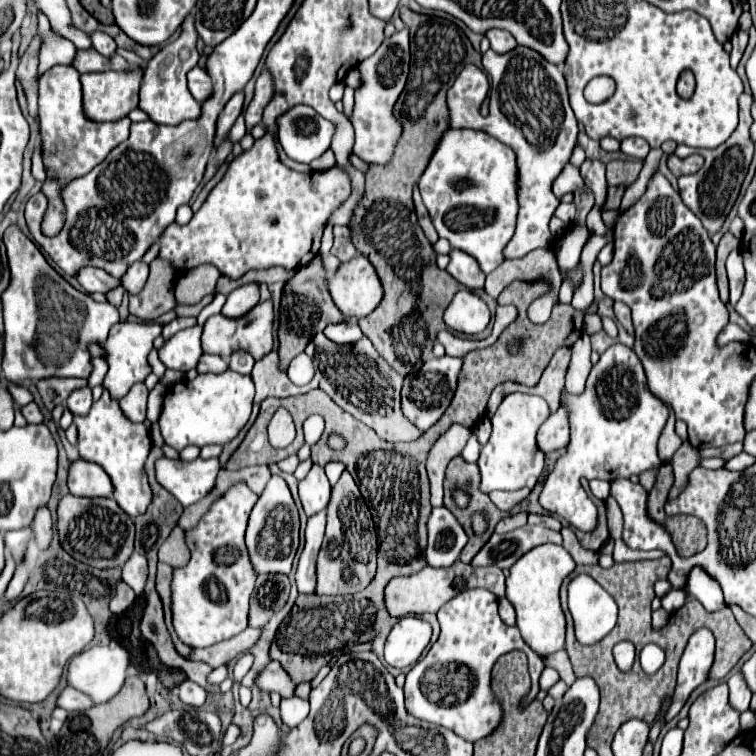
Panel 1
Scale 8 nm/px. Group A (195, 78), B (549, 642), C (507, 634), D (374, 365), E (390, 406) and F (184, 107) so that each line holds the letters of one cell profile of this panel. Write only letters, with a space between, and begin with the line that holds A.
A
B
C
D E
F

